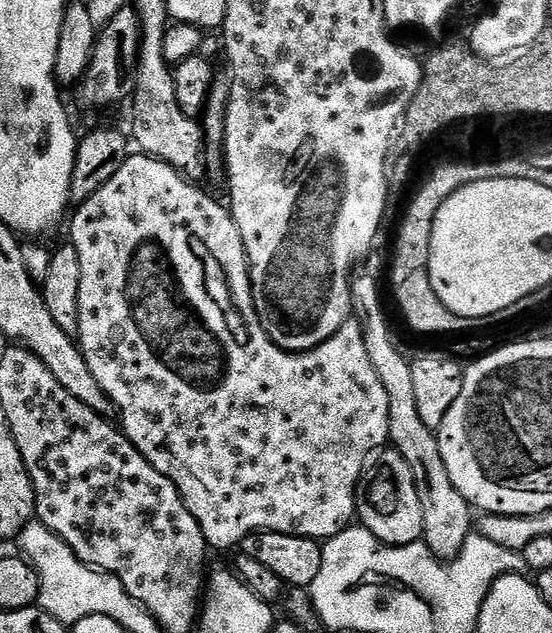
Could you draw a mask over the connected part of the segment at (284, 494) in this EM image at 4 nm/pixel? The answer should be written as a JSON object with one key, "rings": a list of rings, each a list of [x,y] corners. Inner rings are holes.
{"rings":[[[136,152],[134,155],[129,155],[125,159],[125,163],[121,163],[121,167],[117,171],[117,175],[113,175],[113,179],[109,179],[109,183],[105,183],[105,187],[101,187],[101,191],[94,193],[88,201],[82,202],[78,206],[79,209],[75,213],[75,218],[71,221],[71,237],[69,243],[73,247],[77,247],[77,256],[81,258],[81,287],[77,291],[77,319],[79,320],[79,331],[77,334],[77,344],[83,353],[85,363],[89,363],[89,371],[93,375],[93,379],[97,379],[97,383],[101,387],[101,391],[105,391],[105,395],[111,398],[112,406],[119,413],[118,424],[121,426],[124,435],[127,436],[133,443],[133,447],[137,447],[137,451],[141,451],[141,455],[145,455],[145,459],[149,459],[149,463],[153,467],[157,467],[157,471],[161,471],[161,475],[165,475],[177,487],[177,491],[181,495],[181,499],[185,503],[185,507],[189,507],[189,515],[193,515],[193,519],[197,519],[197,523],[201,527],[201,531],[205,535],[208,546],[212,550],[215,549],[231,549],[242,546],[243,541],[253,532],[266,531],[269,533],[284,533],[285,535],[297,535],[298,537],[308,537],[314,541],[322,542],[324,539],[330,539],[339,534],[342,529],[348,528],[347,521],[356,516],[355,511],[355,489],[359,485],[359,476],[363,470],[363,464],[367,462],[367,457],[374,453],[377,449],[382,449],[389,441],[389,395],[385,395],[385,387],[381,387],[381,379],[377,379],[377,371],[373,367],[373,363],[369,363],[369,351],[365,351],[365,339],[358,321],[348,319],[344,325],[337,330],[332,337],[322,341],[317,347],[313,347],[304,353],[290,353],[281,347],[277,347],[269,339],[269,335],[261,327],[259,316],[255,310],[255,300],[251,294],[251,277],[247,273],[247,256],[245,255],[245,247],[241,239],[241,231],[237,227],[237,223],[231,217],[230,208],[226,204],[223,205],[219,201],[214,201],[209,194],[203,189],[198,189],[194,180],[188,179],[183,174],[178,173],[172,165],[165,163],[156,157],[148,157],[145,153]]]}

